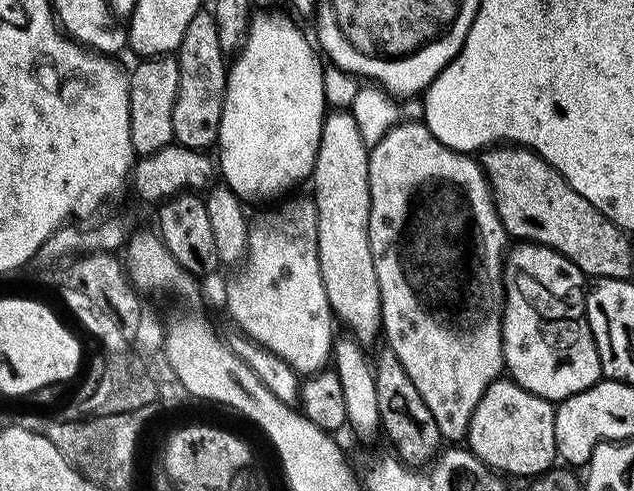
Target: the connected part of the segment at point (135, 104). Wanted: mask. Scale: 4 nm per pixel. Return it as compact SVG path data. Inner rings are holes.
M174 55L148 56L129 72L129 138L136 157L148 156L174 141L173 102L177 102L179 67Z

